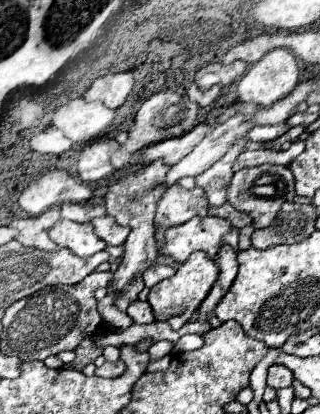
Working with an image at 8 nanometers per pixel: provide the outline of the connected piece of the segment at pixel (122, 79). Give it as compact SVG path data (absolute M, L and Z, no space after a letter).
M107 73L103 77L97 77L91 87L83 93L85 101L101 101L109 109L117 109L125 103L131 89L135 85L133 75L127 73Z

